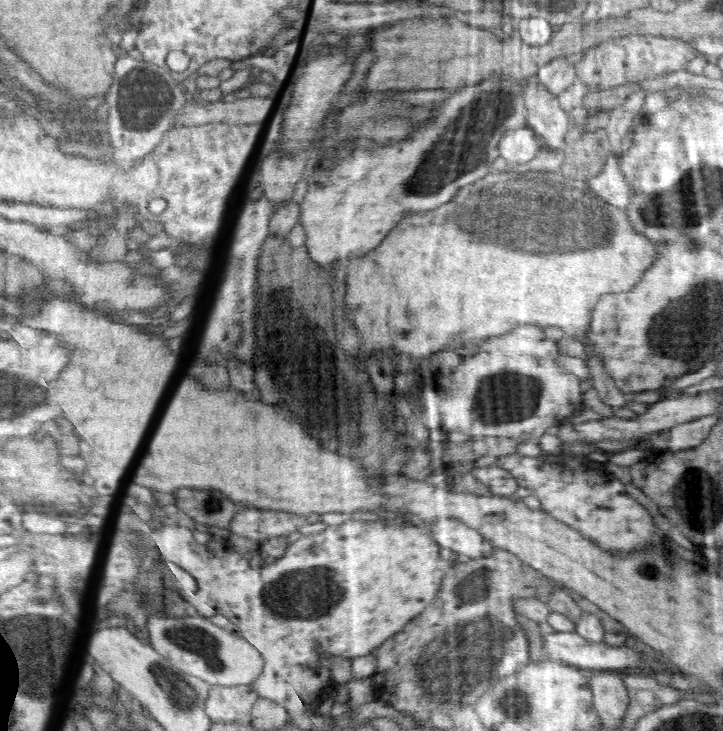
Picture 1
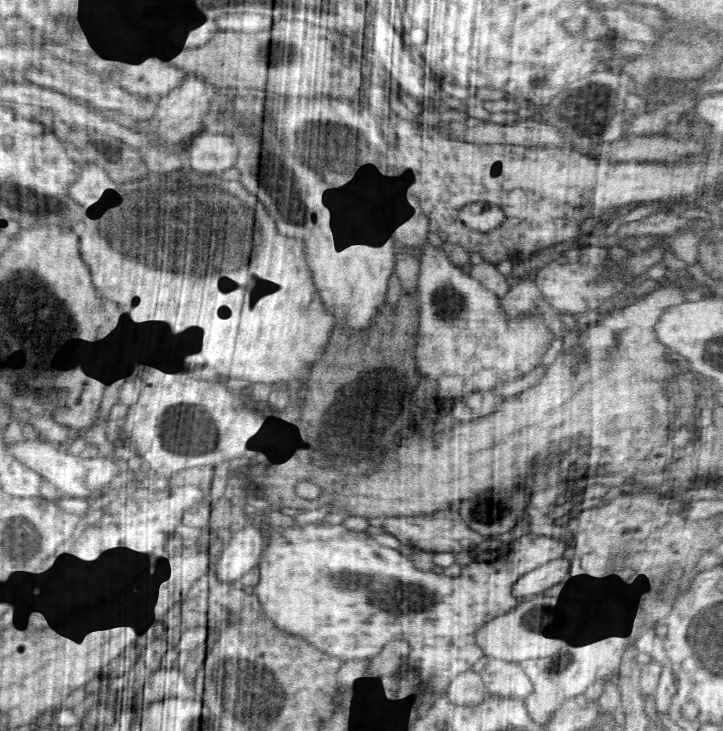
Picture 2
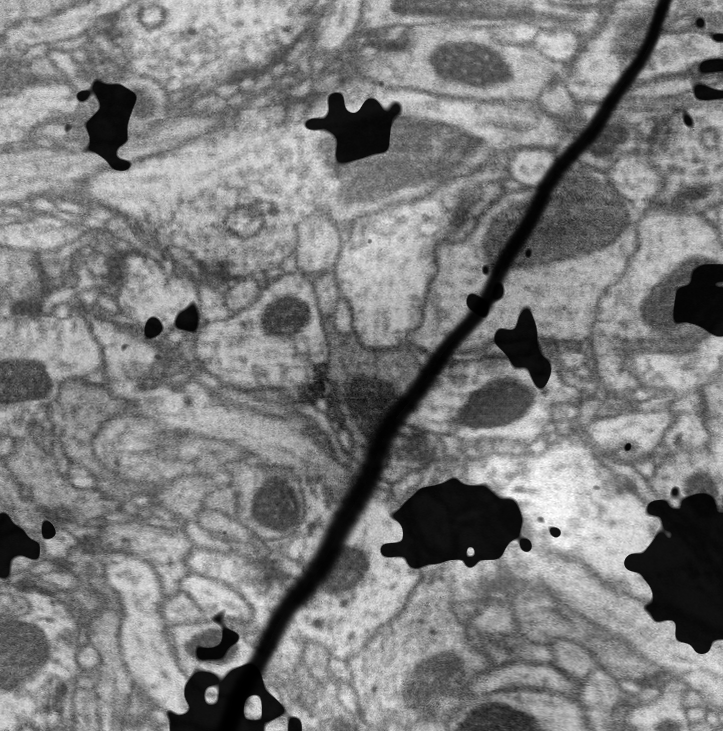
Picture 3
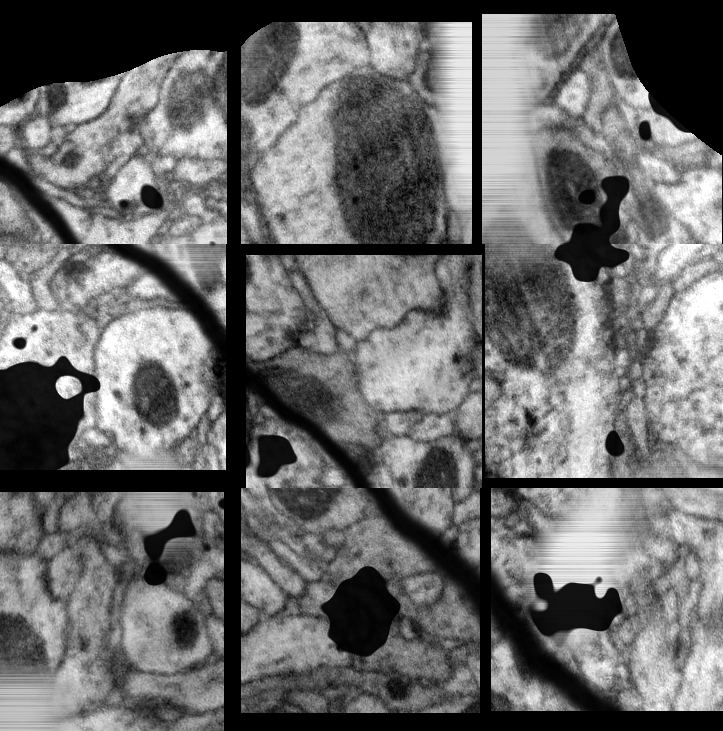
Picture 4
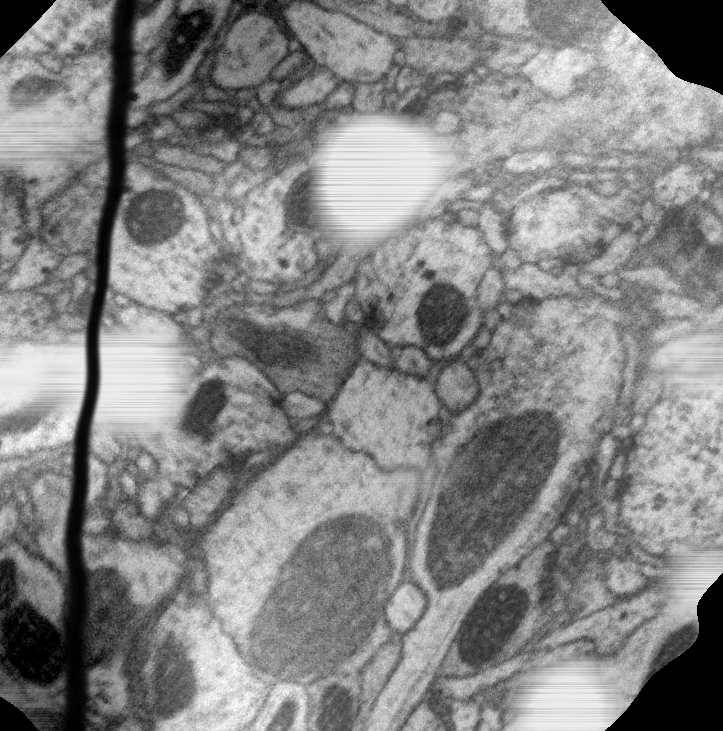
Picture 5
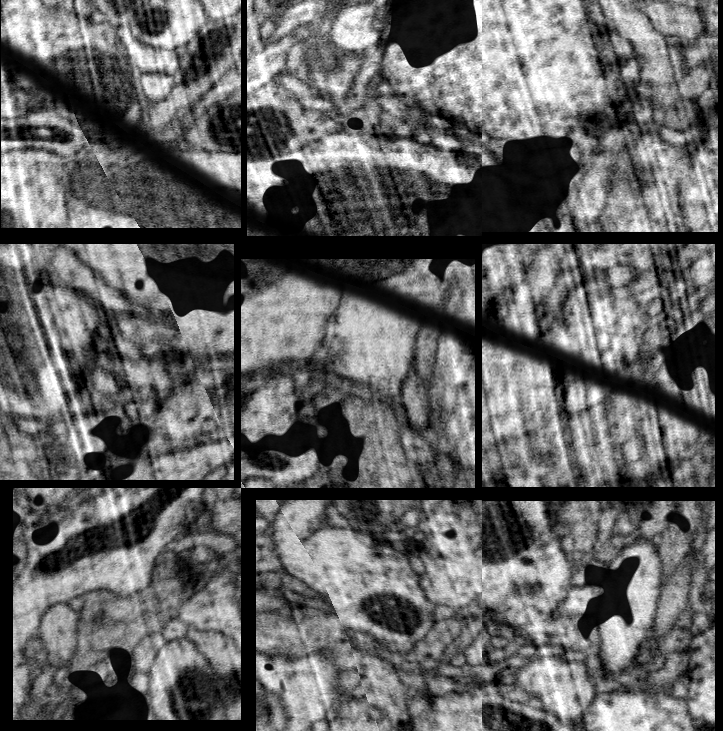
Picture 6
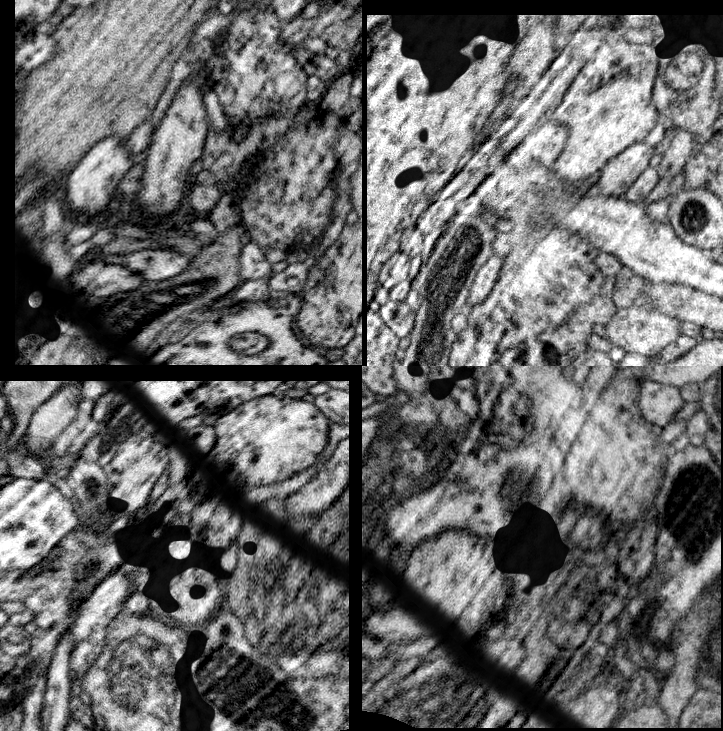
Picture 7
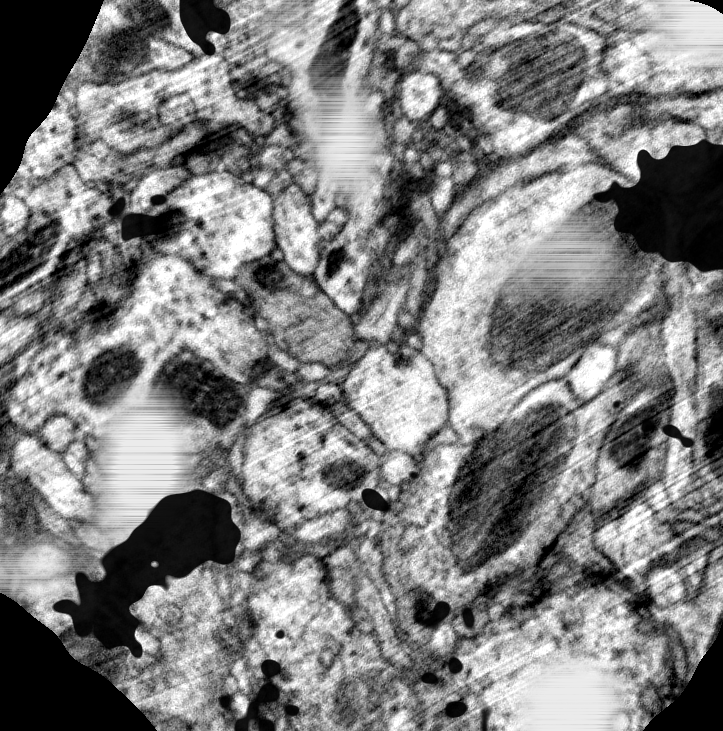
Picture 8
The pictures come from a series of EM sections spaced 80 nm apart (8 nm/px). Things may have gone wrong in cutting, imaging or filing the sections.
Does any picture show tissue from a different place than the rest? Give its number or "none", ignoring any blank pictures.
7

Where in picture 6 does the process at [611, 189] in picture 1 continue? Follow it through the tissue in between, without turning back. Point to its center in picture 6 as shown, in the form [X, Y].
[41, 130]

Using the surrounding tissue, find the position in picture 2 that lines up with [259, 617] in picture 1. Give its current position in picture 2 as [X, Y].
[453, 615]

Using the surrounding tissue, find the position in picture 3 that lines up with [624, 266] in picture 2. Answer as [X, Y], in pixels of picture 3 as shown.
[117, 276]

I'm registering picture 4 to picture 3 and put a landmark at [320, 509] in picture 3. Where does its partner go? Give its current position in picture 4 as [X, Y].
[287, 475]

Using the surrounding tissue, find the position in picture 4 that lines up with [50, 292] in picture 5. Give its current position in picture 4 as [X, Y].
[45, 275]

